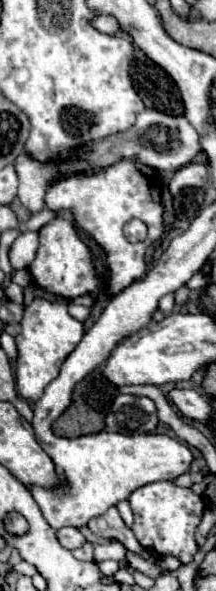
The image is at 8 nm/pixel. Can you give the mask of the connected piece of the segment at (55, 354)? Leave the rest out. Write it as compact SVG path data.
M34 298L22 318L22 332L16 336L18 362L16 362L16 386L18 394L26 400L36 402L44 388L58 376L62 362L78 346L84 336L82 322L68 314L64 302L50 302L46 298Z

